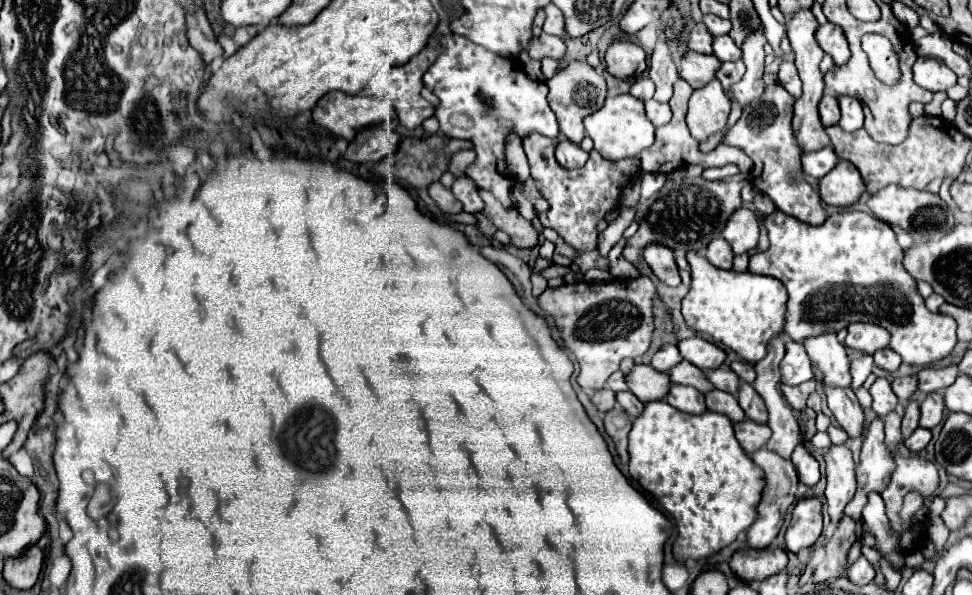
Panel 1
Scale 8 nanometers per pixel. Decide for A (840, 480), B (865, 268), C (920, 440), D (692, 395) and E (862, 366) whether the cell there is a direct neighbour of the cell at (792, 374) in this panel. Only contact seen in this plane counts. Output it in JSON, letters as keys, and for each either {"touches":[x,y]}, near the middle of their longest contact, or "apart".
{"A":"apart","B":{"touches":[794,339]},"C":"apart","D":"apart","E":"apart"}

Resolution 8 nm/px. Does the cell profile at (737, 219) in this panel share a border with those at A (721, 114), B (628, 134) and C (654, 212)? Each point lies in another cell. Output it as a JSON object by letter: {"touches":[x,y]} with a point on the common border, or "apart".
{"A":"apart","B":"apart","C":{"touches":[729,218]}}

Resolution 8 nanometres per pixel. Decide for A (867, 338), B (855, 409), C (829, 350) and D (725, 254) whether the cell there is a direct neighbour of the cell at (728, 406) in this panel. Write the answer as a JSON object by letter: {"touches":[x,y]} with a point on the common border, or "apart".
{"A":"apart","B":"apart","C":"apart","D":"apart"}

